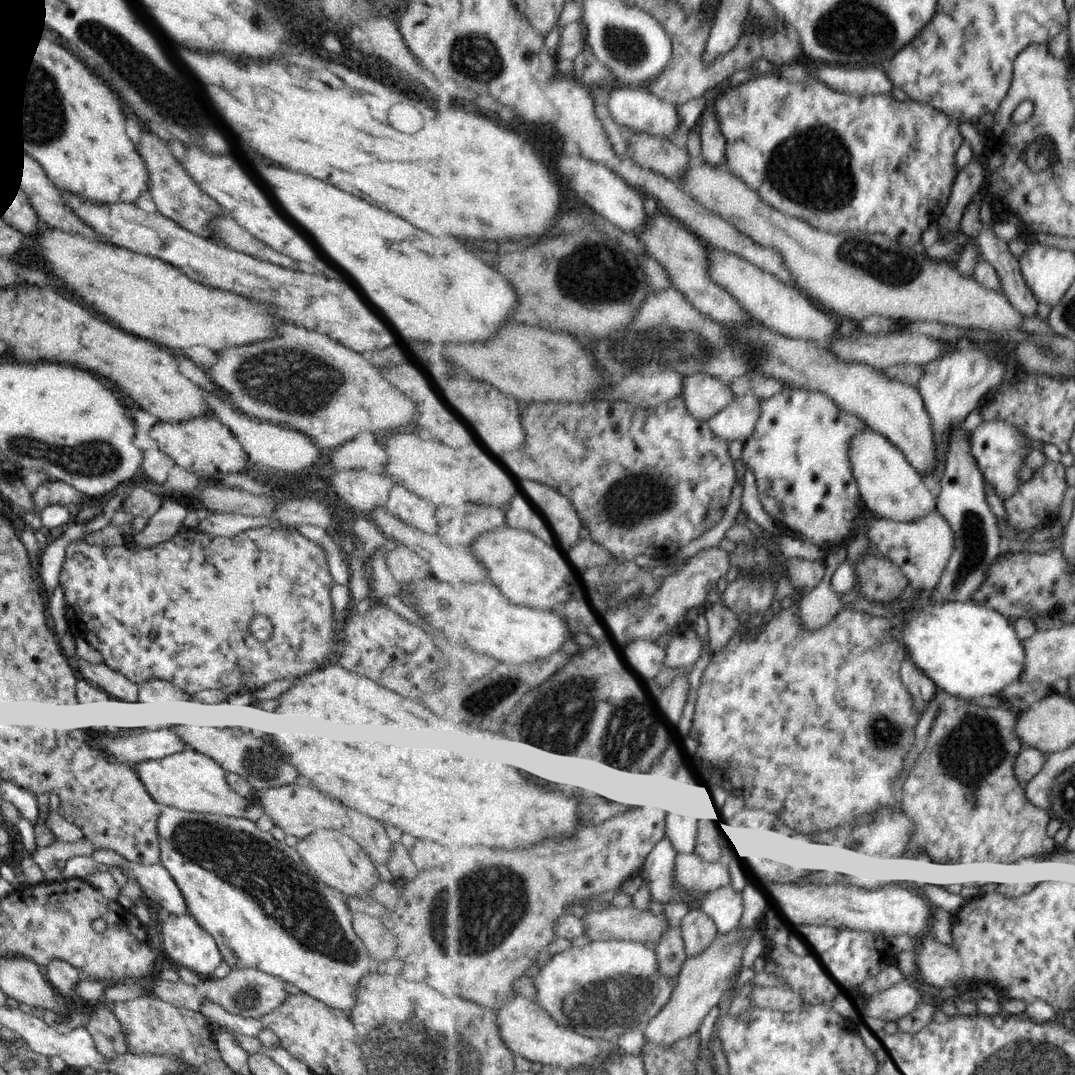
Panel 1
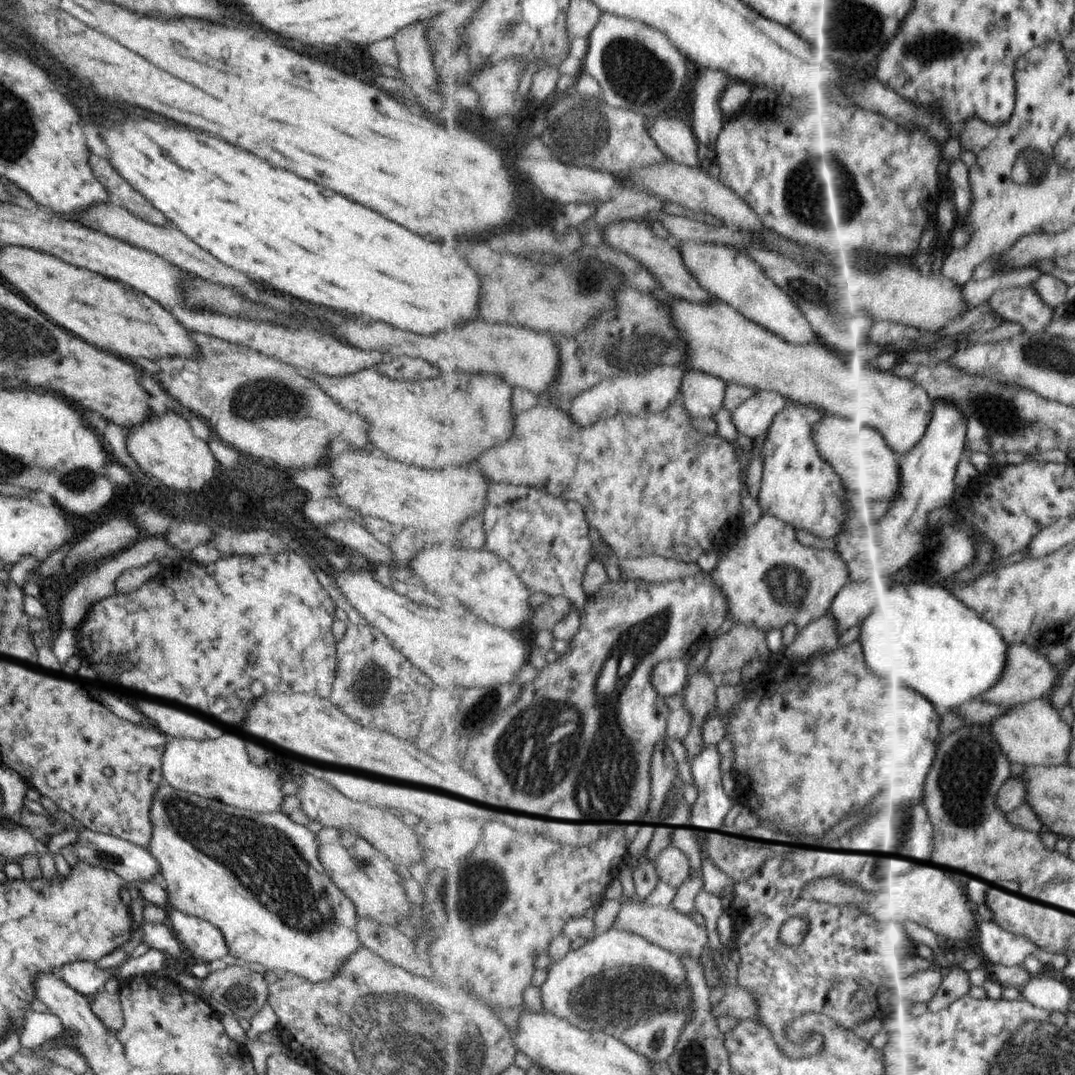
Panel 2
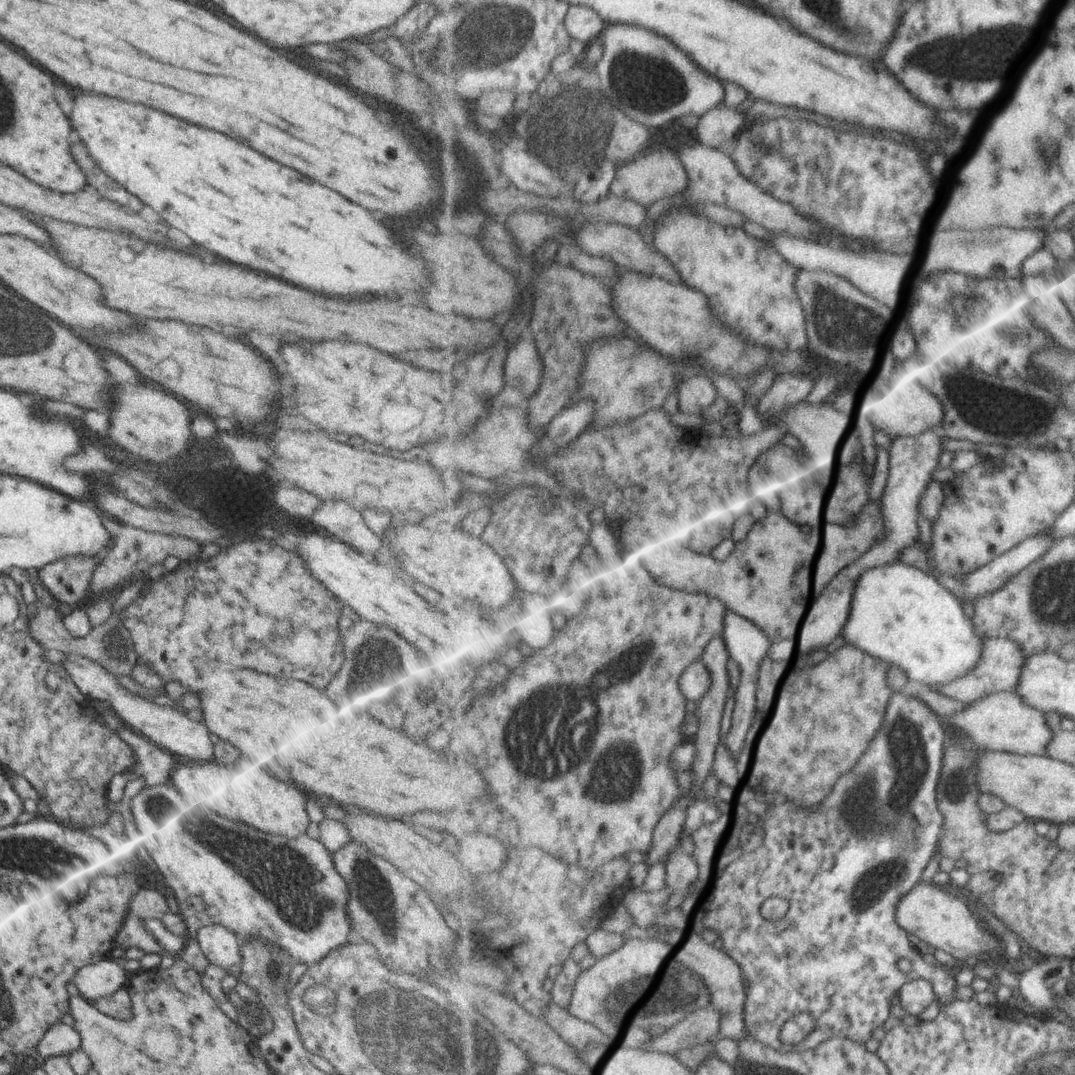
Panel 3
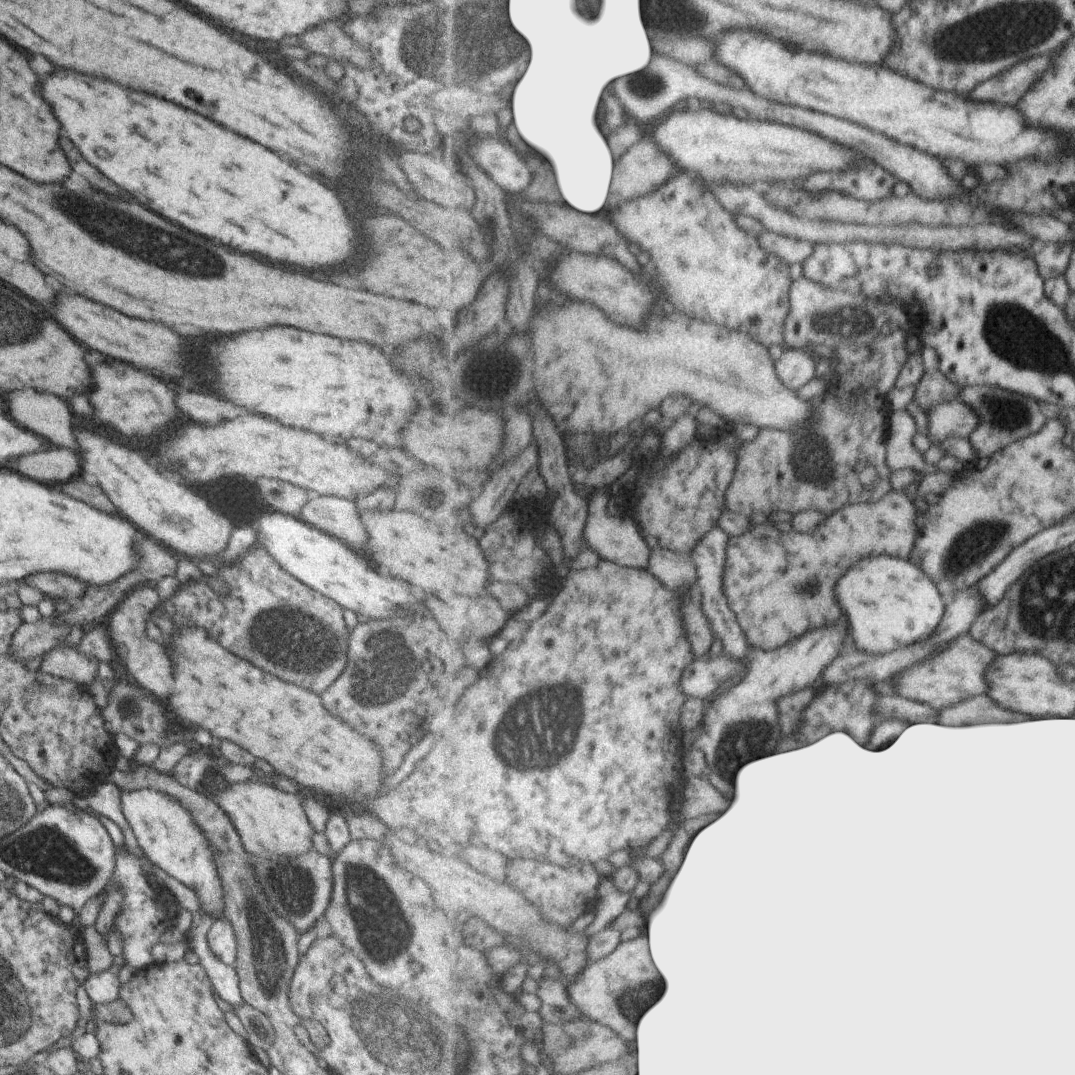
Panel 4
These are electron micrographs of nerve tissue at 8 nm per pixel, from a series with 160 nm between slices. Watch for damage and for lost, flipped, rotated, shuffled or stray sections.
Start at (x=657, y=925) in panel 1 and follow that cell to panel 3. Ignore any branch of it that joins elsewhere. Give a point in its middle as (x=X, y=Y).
(x=726, y=978)

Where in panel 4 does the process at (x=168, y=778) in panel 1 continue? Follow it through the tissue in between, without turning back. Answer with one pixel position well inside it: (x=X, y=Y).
(x=272, y=824)

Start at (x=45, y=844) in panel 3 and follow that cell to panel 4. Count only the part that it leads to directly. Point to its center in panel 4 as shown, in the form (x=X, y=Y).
(x=69, y=855)

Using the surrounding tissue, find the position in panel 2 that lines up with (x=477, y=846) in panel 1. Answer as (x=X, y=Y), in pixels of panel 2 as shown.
(x=477, y=831)

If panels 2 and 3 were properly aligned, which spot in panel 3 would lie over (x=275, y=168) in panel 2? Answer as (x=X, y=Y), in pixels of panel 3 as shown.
(x=273, y=165)

